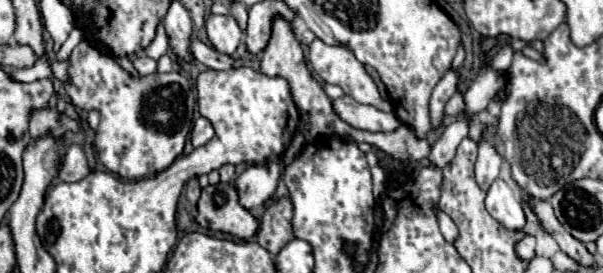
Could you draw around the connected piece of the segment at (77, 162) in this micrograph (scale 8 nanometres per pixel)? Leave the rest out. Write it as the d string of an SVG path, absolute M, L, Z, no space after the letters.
M69 146L65 156L63 156L61 168L59 168L59 178L63 182L77 182L77 180L85 178L87 174L89 174L89 166L85 160L83 148L81 146Z

